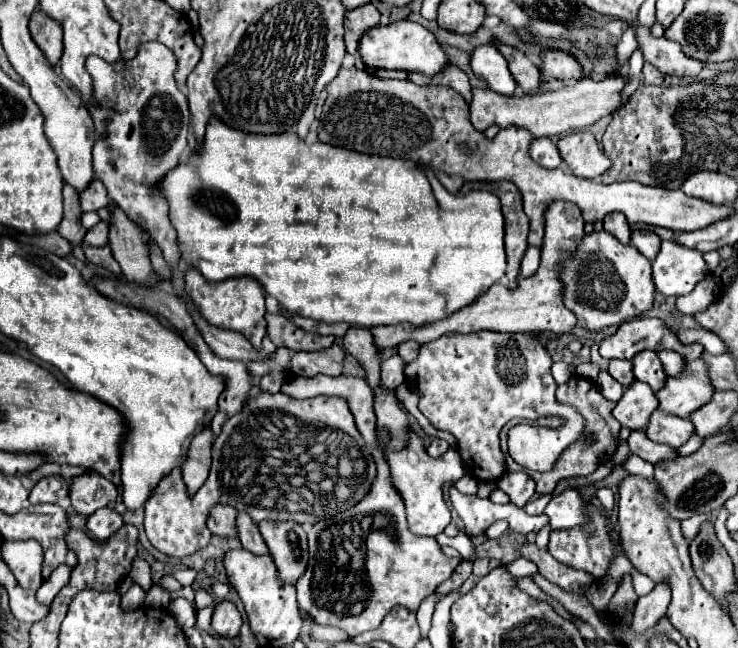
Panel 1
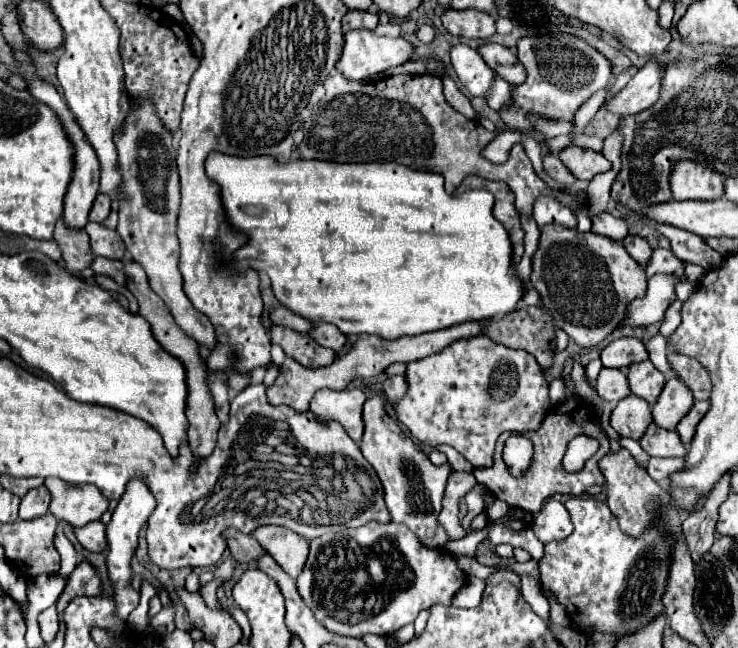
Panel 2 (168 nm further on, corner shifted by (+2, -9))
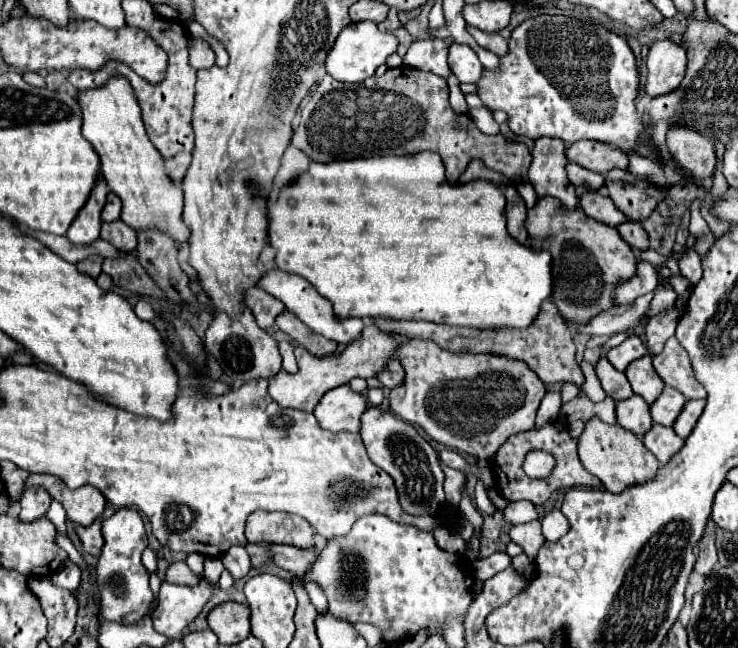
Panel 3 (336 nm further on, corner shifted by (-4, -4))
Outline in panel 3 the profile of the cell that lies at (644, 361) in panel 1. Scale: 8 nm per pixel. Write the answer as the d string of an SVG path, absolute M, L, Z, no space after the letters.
M645 356L645 358L639 358L635 362L631 362L625 370L629 382L631 382L631 388L635 394L643 396L647 404L653 404L655 398L663 392L665 384L663 380L655 374L653 370L653 364L651 364L651 356Z

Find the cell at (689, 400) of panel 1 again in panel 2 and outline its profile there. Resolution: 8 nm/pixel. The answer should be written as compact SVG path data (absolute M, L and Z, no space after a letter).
M673 375L665 383L665 389L653 405L653 421L659 427L675 429L677 423L687 415L689 407L693 407L693 403L693 391L689 391L689 387L685 389L685 383L681 383L677 375Z

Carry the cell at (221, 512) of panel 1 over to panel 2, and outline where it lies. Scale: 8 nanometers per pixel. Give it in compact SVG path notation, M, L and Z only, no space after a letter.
M233 527L229 531L225 531L225 541L227 541L227 549L231 551L231 557L239 563L253 561L265 553L251 535L241 535L241 531L237 531Z

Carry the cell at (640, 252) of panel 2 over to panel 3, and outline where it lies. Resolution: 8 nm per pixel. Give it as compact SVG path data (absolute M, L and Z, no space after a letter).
M623 222L617 226L619 236L635 250L645 250L649 248L649 238L647 232L643 230L643 226L639 222Z

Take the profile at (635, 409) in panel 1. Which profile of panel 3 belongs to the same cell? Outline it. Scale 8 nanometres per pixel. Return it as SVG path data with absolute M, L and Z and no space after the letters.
M637 394L627 398L627 400L621 400L617 402L617 424L631 430L633 434L645 434L653 420L651 420L651 414L649 414L649 404L643 402L643 398L639 398Z

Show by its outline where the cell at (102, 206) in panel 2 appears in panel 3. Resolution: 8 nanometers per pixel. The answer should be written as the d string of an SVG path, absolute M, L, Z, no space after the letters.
M111 192L107 196L107 204L105 204L103 212L101 212L101 218L103 218L103 222L113 222L113 220L119 218L119 214L121 214L121 198Z

